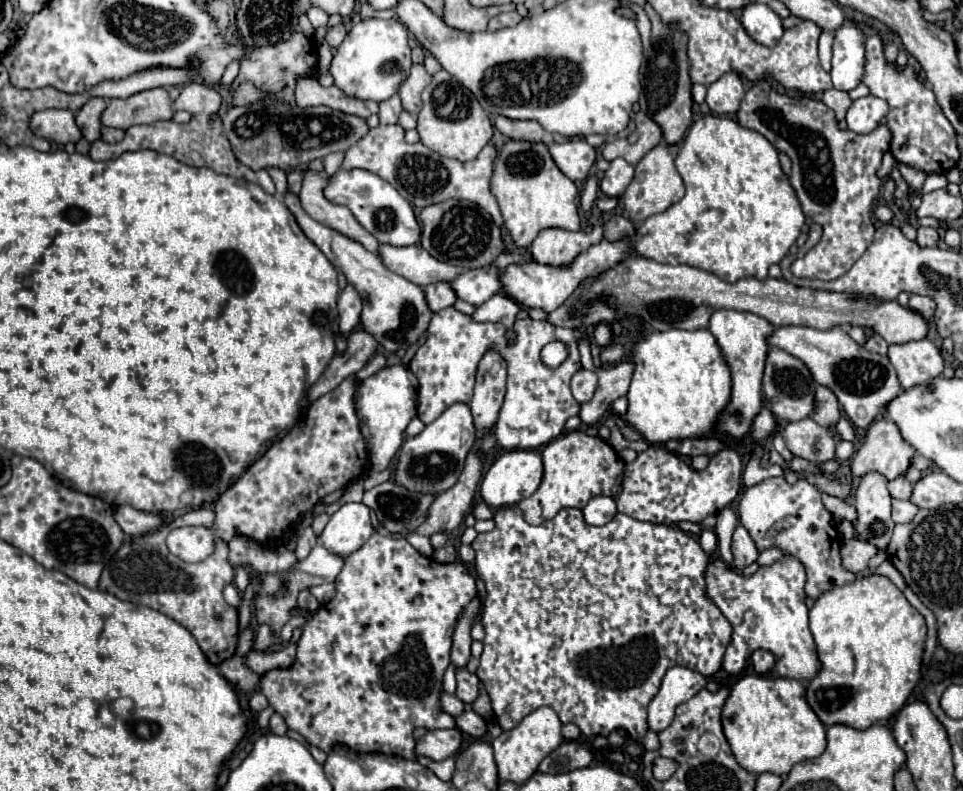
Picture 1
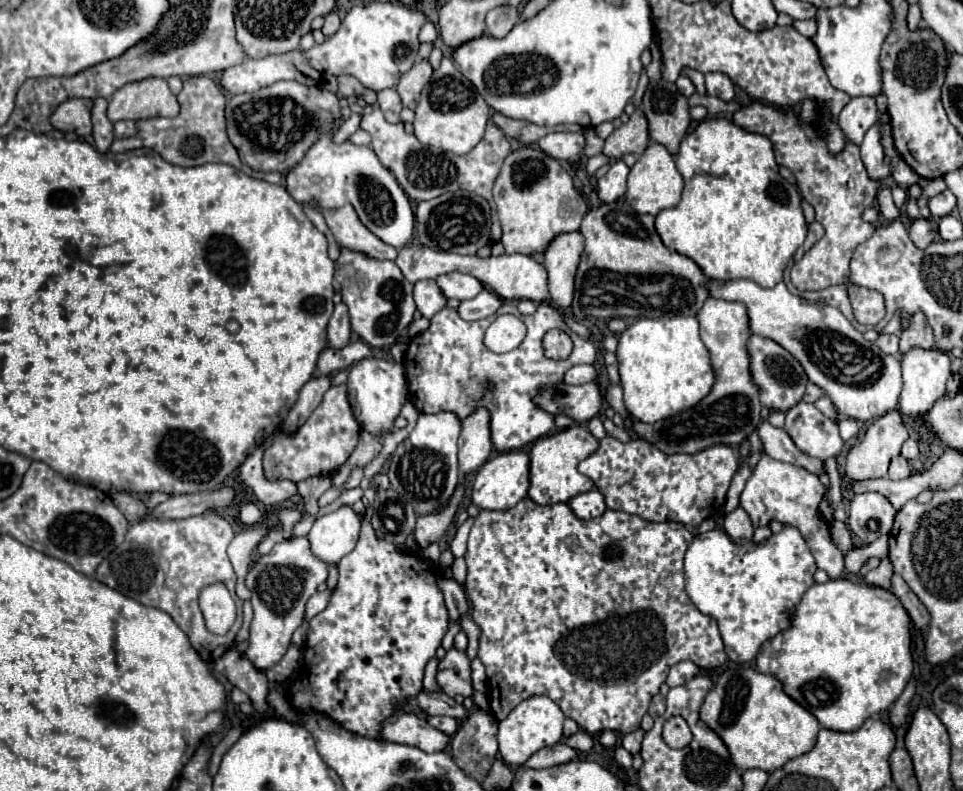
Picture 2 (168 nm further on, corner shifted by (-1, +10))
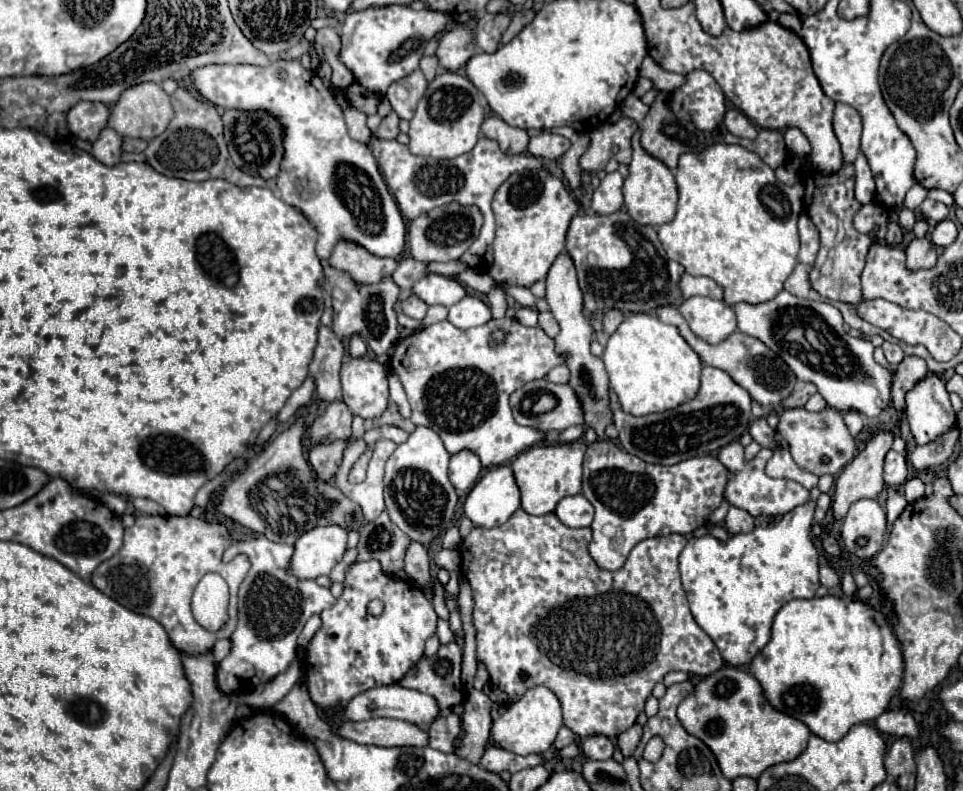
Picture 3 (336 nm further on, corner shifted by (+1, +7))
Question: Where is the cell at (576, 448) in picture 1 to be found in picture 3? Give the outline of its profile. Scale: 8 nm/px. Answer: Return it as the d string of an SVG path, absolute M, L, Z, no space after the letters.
M581 441L559 445L535 445L511 461L515 483L521 491L521 507L529 515L547 515L567 495L581 493L581 463L587 445Z

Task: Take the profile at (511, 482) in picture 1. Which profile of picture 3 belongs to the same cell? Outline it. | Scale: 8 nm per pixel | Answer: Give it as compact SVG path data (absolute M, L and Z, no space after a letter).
M509 465L489 469L467 495L463 509L477 527L503 525L519 509L519 489Z

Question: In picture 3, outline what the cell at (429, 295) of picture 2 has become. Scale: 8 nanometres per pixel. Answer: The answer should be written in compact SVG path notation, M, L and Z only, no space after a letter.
M409 295L409 297L401 303L401 309L403 309L403 313L405 313L407 317L411 317L411 319L415 319L415 321L423 321L423 317L425 317L425 313L427 313L427 305L425 305L423 301L417 301L417 297L413 297L413 295Z

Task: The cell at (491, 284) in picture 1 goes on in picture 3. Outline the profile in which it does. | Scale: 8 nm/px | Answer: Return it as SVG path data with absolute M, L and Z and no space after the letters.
M427 273L423 279L413 283L413 293L427 305L453 305L467 295L465 287L457 279L449 279L437 273Z

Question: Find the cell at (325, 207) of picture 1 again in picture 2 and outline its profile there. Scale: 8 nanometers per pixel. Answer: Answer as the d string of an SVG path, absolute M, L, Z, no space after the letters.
M345 204L335 210L325 210L325 208L315 206L315 210L325 216L325 222L331 228L339 246L363 252L371 258L395 260L397 248L387 246L381 238L377 238L371 230L367 230L351 204Z

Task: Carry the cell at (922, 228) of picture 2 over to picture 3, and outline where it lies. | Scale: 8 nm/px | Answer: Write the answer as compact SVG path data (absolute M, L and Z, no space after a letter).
M913 239L909 247L905 249L907 255L907 269L919 271L919 269L931 269L937 263L937 251L935 245L929 239Z

